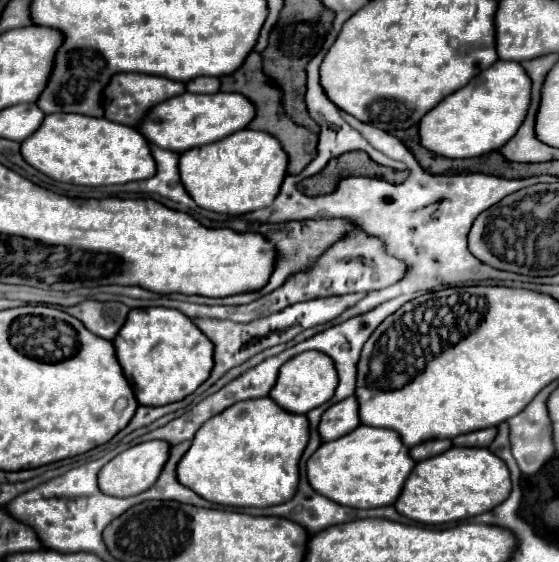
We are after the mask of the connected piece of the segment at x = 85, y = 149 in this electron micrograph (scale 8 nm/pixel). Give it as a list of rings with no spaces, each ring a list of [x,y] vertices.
[[[52,114],[44,116],[40,128],[20,146],[22,158],[38,172],[58,182],[76,186],[110,186],[134,180],[146,180],[156,174],[156,162],[150,154],[150,144],[130,126],[94,118],[84,114]]]

